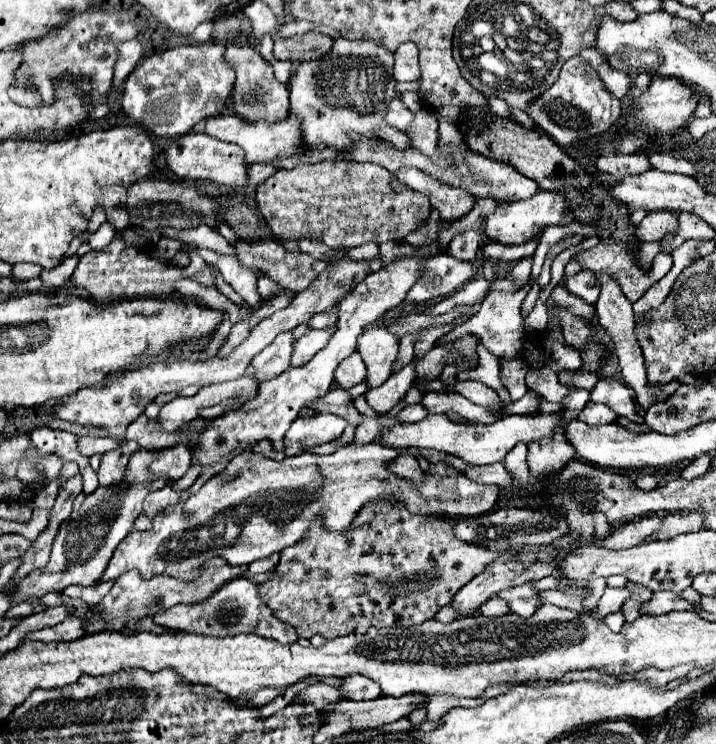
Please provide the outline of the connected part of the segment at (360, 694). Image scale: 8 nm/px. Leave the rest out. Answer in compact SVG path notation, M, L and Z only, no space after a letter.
M351 675L343 679L343 697L345 699L353 699L353 701L363 701L363 699L377 699L381 695L379 685L375 685L375 681L367 679L367 677L359 677L359 675Z

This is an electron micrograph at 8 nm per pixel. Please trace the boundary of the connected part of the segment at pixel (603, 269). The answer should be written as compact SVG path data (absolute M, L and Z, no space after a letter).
M599 243L587 251L579 251L575 255L575 259L581 263L583 269L589 269L589 271L597 271L597 273L611 273L611 277L615 277L619 281L619 287L623 291L623 295L627 297L627 301L635 303L643 297L643 293L647 291L652 285L654 285L658 280L664 277L672 267L673 261L672 257L668 254L659 253L653 260L652 267L650 270L650 275L645 275L645 273L633 265L633 259L631 255L627 253L627 247L625 243L611 243L611 245L605 245L605 243Z

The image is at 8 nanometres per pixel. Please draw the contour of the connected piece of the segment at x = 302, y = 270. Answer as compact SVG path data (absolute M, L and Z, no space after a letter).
M263 239L263 241L251 243L251 245L245 243L245 241L241 241L241 243L237 243L233 249L235 249L235 257L237 257L245 267L267 275L269 279L273 279L275 283L279 283L285 291L293 291L293 293L305 291L305 289L313 283L313 279L315 279L321 271L327 269L327 263L323 263L323 261L317 261L317 263L315 263L313 257L309 257L309 255L305 255L305 253L301 253L301 251L289 253L289 251L287 251L283 245L279 245L279 241L275 241L275 239Z

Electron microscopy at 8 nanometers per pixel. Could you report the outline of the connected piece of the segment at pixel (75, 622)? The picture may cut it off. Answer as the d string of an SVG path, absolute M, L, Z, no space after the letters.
M67 617L67 621L55 625L55 627L47 627L47 629L41 629L35 633L39 641L45 641L45 643L51 643L51 641L75 641L75 639L81 639L87 633L85 625L81 619L77 617Z

